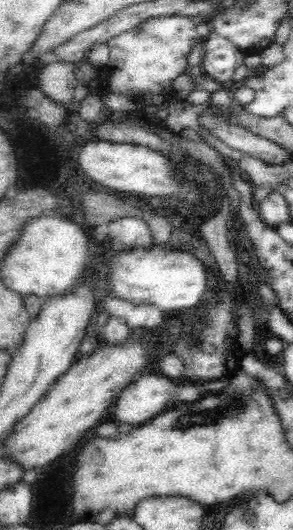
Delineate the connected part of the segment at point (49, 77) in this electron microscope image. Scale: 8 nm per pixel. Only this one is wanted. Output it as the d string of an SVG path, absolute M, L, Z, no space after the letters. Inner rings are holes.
M58 61L43 64L38 76L39 89L52 101L62 105L74 102L74 88L78 81L74 75L74 67L77 64Z

